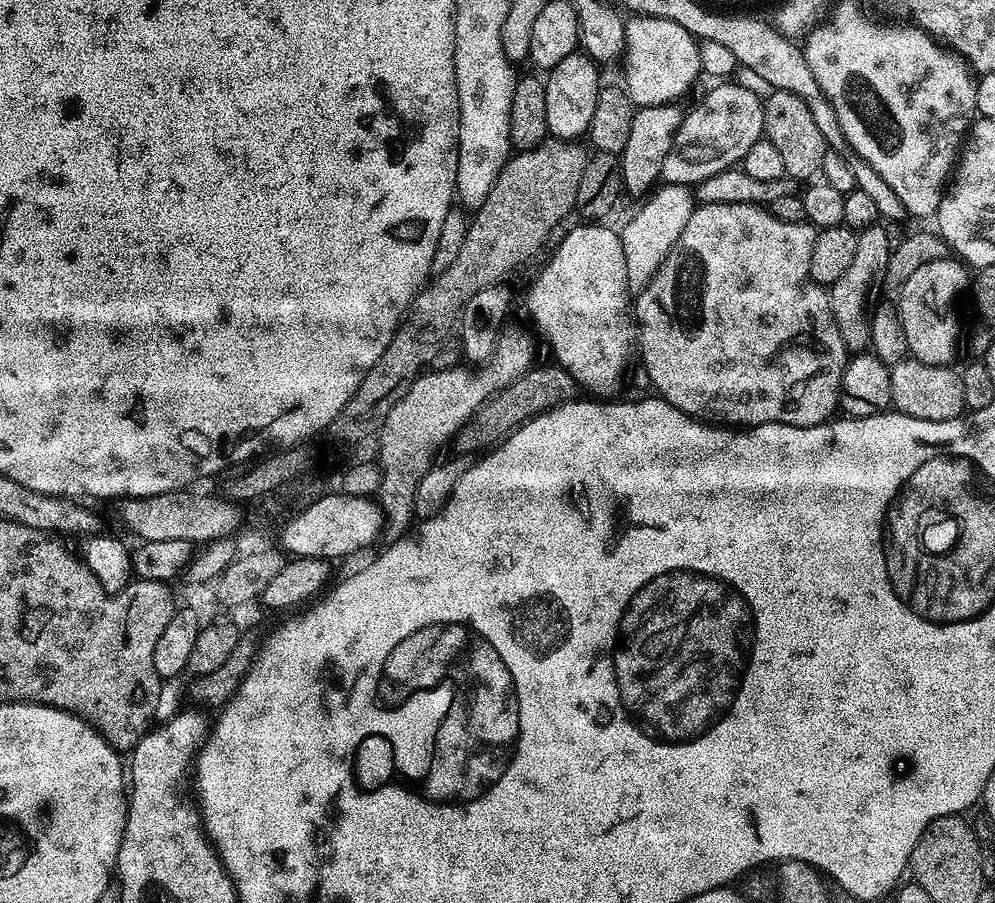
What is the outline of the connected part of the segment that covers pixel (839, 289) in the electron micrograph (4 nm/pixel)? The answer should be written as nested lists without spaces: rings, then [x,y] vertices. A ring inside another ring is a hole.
[[[877,222],[863,229],[858,235],[858,251],[854,254],[854,262],[850,264],[850,270],[838,282],[830,286],[832,297],[832,309],[834,318],[838,322],[838,330],[844,339],[844,345],[849,350],[864,350],[869,347],[872,339],[870,327],[870,307],[868,308],[868,295],[872,292],[872,275],[882,274],[888,268],[888,259],[892,249],[889,239],[886,238],[884,224]]]

